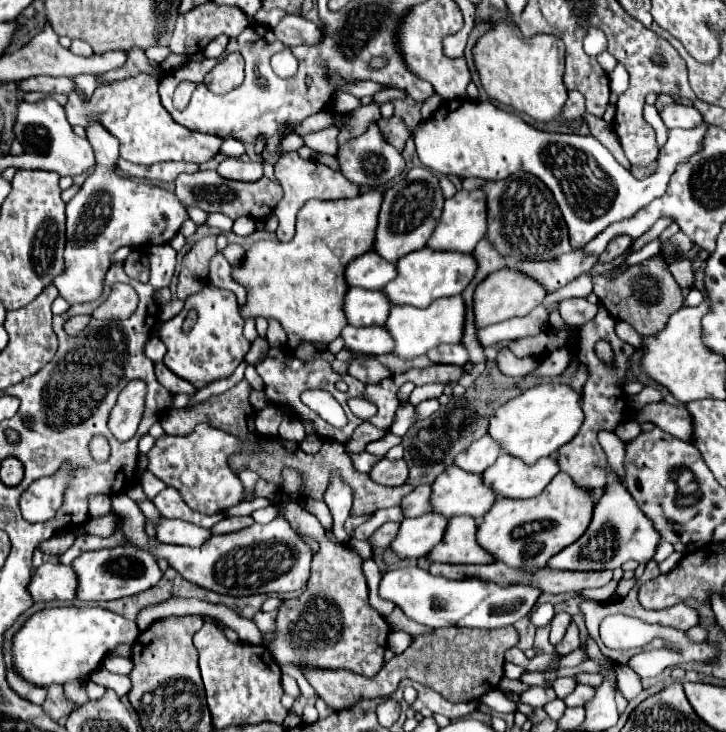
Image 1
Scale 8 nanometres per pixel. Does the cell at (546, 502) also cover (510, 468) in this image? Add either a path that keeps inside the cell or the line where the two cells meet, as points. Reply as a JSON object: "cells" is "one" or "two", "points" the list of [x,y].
{"cells":"two","points":[[496,498],[525,500],[538,497],[538,494],[541,494],[546,489],[546,486],[553,481],[554,476],[559,471]]}

